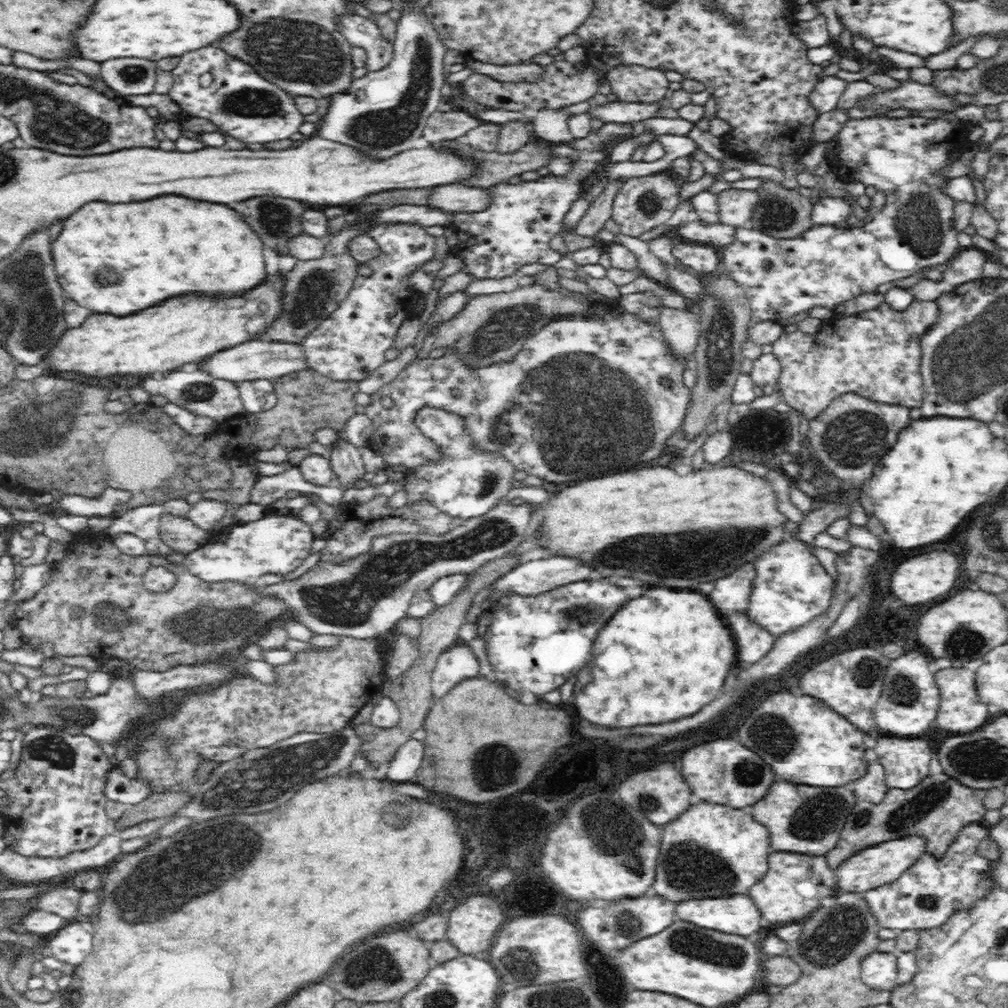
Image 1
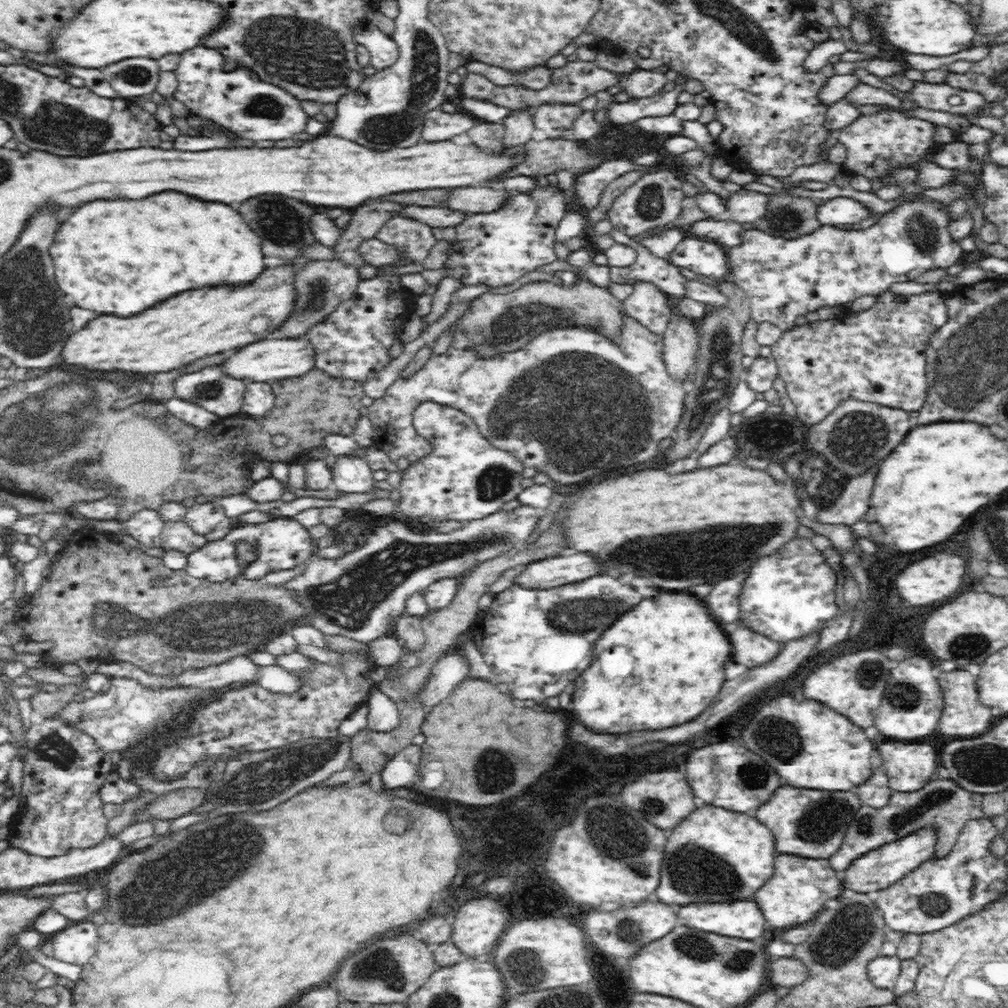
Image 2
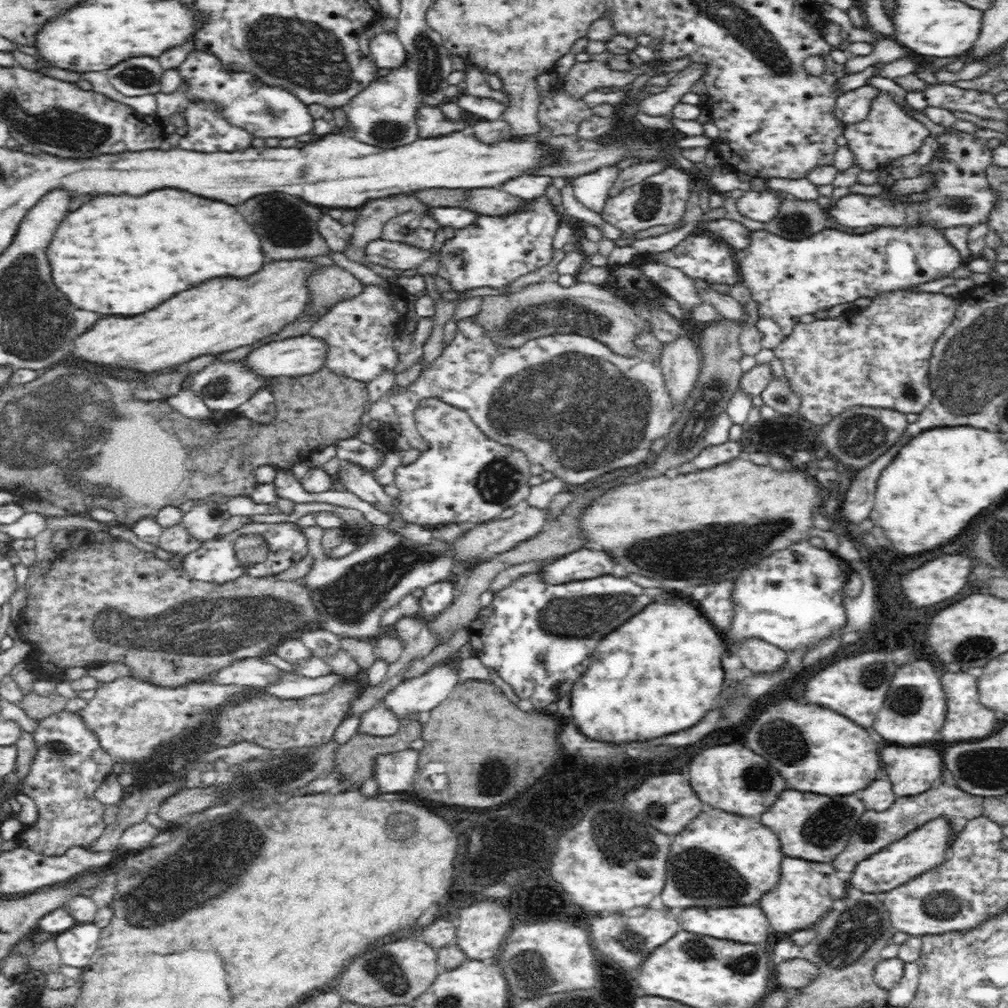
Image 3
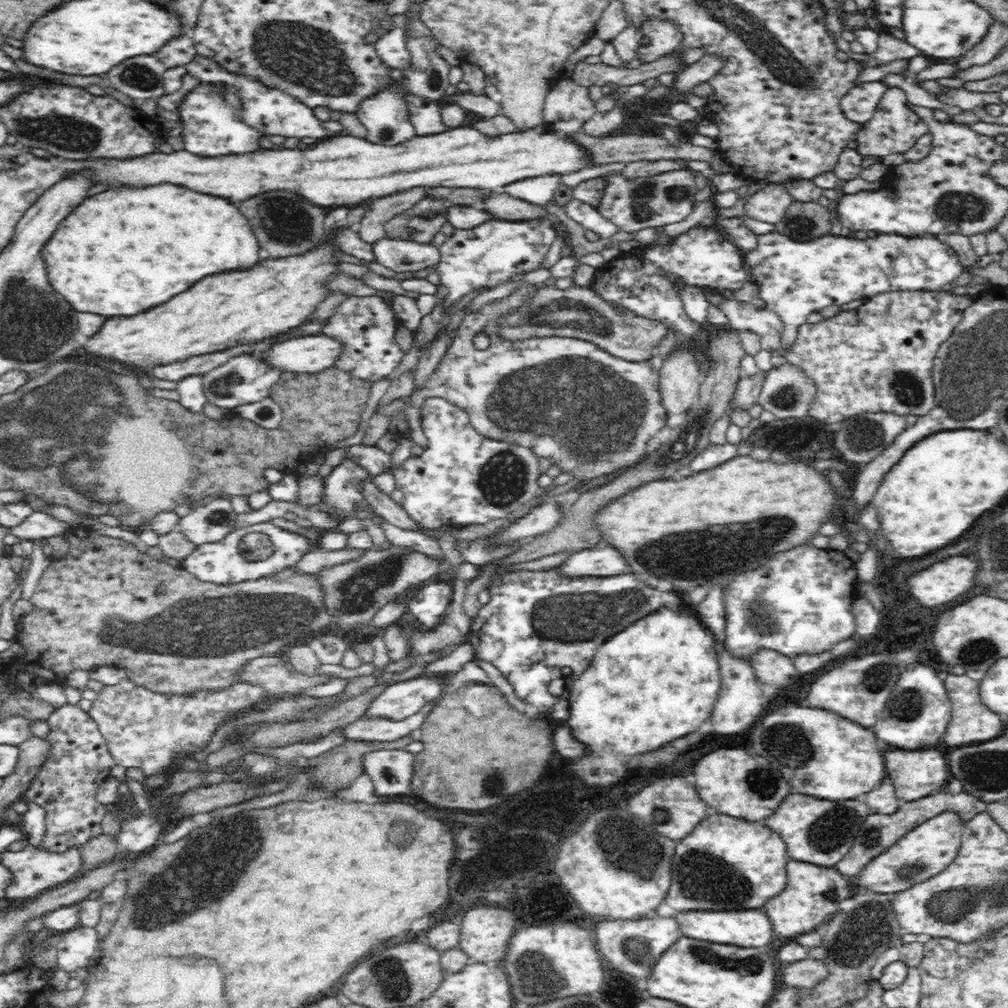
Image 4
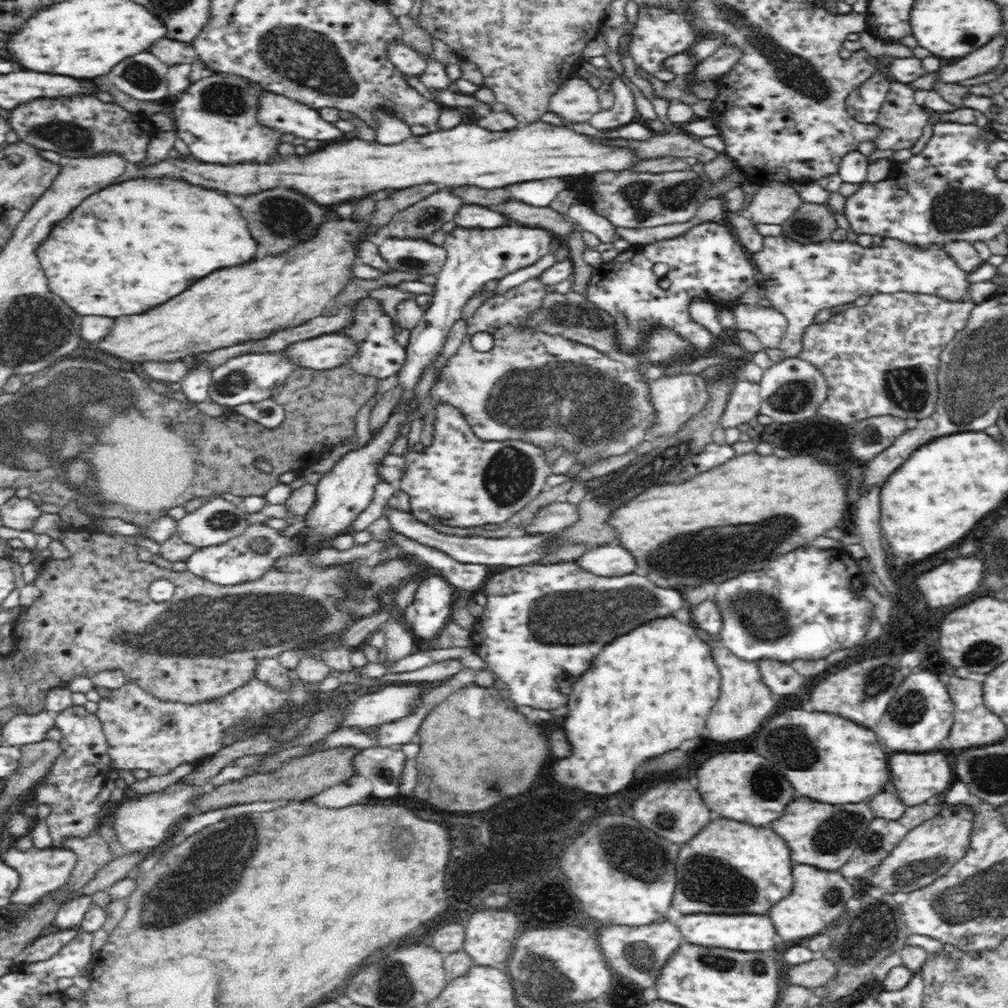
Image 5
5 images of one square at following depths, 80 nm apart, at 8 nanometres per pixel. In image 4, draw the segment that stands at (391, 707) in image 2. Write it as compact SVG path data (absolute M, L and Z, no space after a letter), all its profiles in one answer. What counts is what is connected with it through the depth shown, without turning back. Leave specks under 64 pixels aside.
M442 698L428 701L416 716L406 719L404 722L394 723L385 718L372 721L371 718L360 717L347 726L340 729L343 740L352 742L396 742L402 738L414 736L427 720L426 716L434 710Z

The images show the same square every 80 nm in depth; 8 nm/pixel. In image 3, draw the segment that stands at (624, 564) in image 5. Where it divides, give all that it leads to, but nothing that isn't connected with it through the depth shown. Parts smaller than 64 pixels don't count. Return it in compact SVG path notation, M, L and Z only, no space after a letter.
M587 547L556 558L542 566L539 572L546 581L558 584L612 574L614 568L616 560L610 552Z

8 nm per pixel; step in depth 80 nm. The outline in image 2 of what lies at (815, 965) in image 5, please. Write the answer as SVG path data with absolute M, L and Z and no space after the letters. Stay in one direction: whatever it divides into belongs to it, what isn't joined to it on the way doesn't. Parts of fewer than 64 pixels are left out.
M792 958L771 959L769 964L771 985L794 988L808 980L808 966L802 960Z

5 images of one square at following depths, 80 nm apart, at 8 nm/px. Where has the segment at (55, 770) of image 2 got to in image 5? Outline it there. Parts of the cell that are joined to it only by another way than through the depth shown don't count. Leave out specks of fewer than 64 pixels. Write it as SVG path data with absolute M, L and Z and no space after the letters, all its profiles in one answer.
M72 706L55 713L55 716L57 729L63 735L60 745L64 747L64 752L50 768L50 774L34 790L34 799L51 807L52 811L45 819L52 838L51 847L61 848L64 837L85 837L97 833L98 814L103 808L98 796L114 766L107 753L108 743L103 723L96 713L90 713L83 706Z

